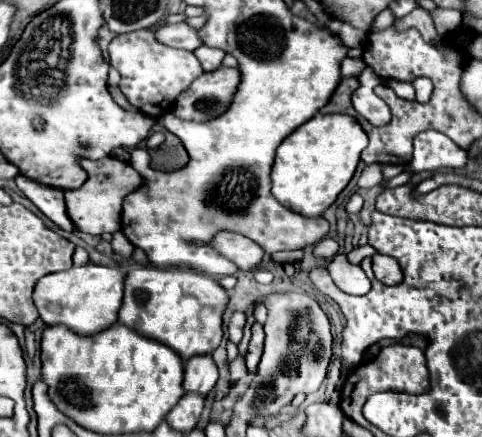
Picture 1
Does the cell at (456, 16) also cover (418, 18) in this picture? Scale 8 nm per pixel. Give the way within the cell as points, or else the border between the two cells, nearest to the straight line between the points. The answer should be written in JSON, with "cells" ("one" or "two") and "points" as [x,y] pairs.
{"cells":"two","points":[[432,13],[434,25],[436,25],[438,39]]}

